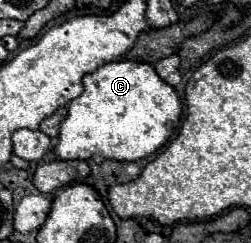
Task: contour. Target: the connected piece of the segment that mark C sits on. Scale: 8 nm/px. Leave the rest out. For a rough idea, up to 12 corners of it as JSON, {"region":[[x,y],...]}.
{"region":[[114,60],[82,78],[54,148],[136,162],[182,118],[152,64]]}

